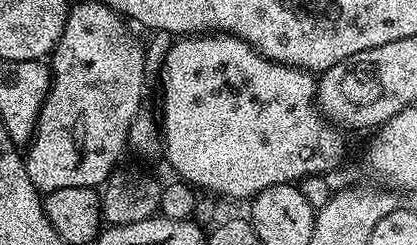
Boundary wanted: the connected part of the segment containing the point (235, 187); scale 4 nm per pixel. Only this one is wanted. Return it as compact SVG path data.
M230 33L179 36L160 67L161 148L167 163L178 172L175 174L203 194L253 199L268 187L300 183L305 177L330 175L346 157L347 134L323 117L316 100L315 74L297 69L295 65L269 61L239 37Z

